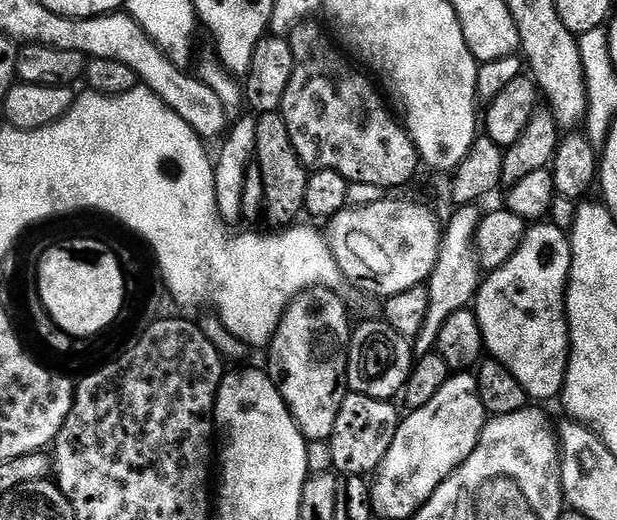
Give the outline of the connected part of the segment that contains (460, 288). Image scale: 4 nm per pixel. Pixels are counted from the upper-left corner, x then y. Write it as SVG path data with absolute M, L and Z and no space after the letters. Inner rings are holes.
M477 204L459 205L453 210L450 222L445 222L442 246L428 282L428 315L416 338L416 349L419 354L431 352L437 346L434 344L439 344L442 326L447 324L455 313L463 312L478 296L478 287L484 280L483 270L478 264L478 255L474 252L474 235L483 215L483 210L478 208Z

